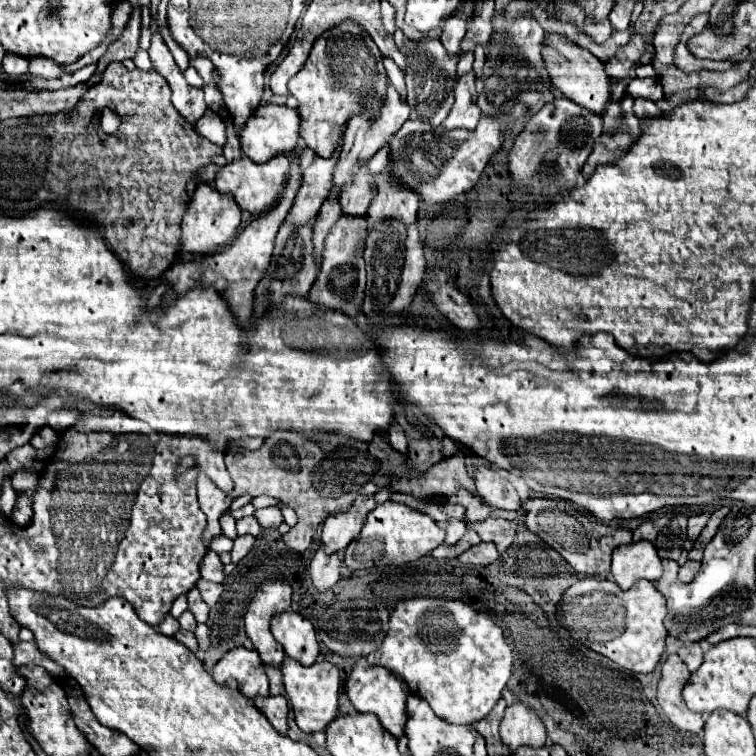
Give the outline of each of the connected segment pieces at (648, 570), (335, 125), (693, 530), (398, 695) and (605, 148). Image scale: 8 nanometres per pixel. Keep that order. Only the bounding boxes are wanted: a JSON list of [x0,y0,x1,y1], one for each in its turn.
[[611,541,663,589],[289,31,387,159],[687,513,709,541],[345,659,409,739],[583,95,641,179]]

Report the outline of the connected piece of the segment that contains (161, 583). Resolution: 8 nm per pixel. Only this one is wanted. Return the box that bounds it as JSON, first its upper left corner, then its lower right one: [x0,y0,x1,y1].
[91,435,233,627]

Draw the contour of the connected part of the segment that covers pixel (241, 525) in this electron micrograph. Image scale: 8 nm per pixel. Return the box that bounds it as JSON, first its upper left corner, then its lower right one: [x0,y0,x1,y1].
[237,517,261,537]

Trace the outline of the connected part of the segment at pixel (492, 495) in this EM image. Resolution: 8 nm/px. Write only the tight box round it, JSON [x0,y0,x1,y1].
[475,463,521,511]

